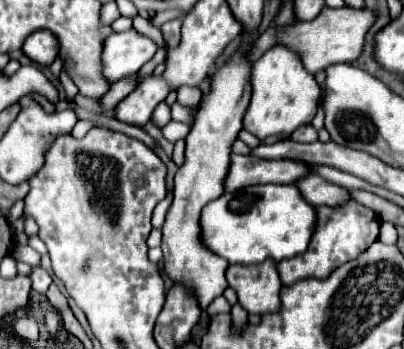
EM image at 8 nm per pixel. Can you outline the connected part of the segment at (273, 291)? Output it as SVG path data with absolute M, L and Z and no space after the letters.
M266 260L258 266L228 266L226 280L236 290L238 302L244 310L252 314L278 310L282 282L274 260Z

